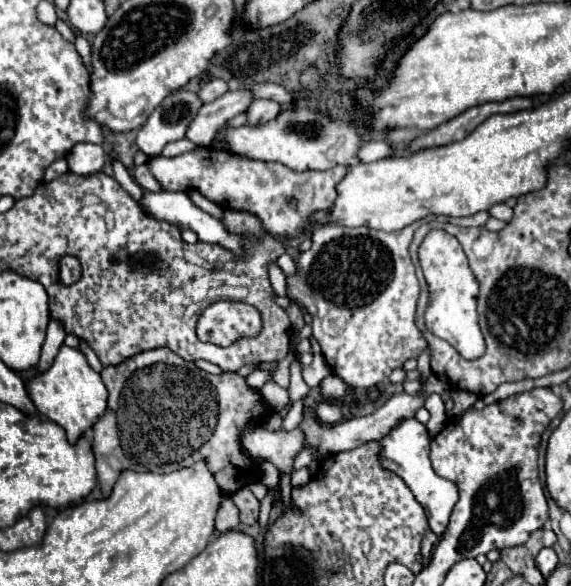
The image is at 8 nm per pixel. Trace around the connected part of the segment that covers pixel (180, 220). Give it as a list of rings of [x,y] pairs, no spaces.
[[[143,191],[143,197],[141,197],[139,205],[141,205],[141,209],[143,209],[147,215],[151,215],[151,217],[155,217],[155,219],[165,219],[165,221],[177,225],[181,231],[185,231],[185,229],[195,231],[195,233],[199,235],[199,241],[219,243],[219,245],[223,245],[225,249],[229,249],[229,251],[233,251],[233,253],[239,253],[239,251],[241,251],[241,237],[229,233],[219,219],[215,219],[215,217],[211,217],[209,213],[201,211],[199,207],[195,207],[195,205],[191,203],[191,199],[187,197],[187,193]]]

